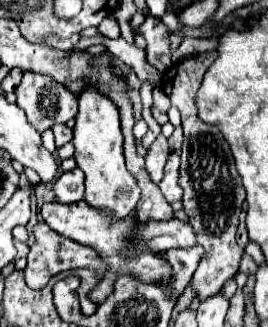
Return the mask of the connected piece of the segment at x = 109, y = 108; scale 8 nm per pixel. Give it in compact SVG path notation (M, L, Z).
M87 85L79 97L79 111L75 115L75 127L73 127L73 145L77 161L77 167L85 173L85 201L97 209L113 211L117 217L127 217L137 201L139 201L139 187L131 173L125 169L125 157L123 157L123 133L121 133L121 121L119 121L119 107L111 97L103 95L97 87Z

